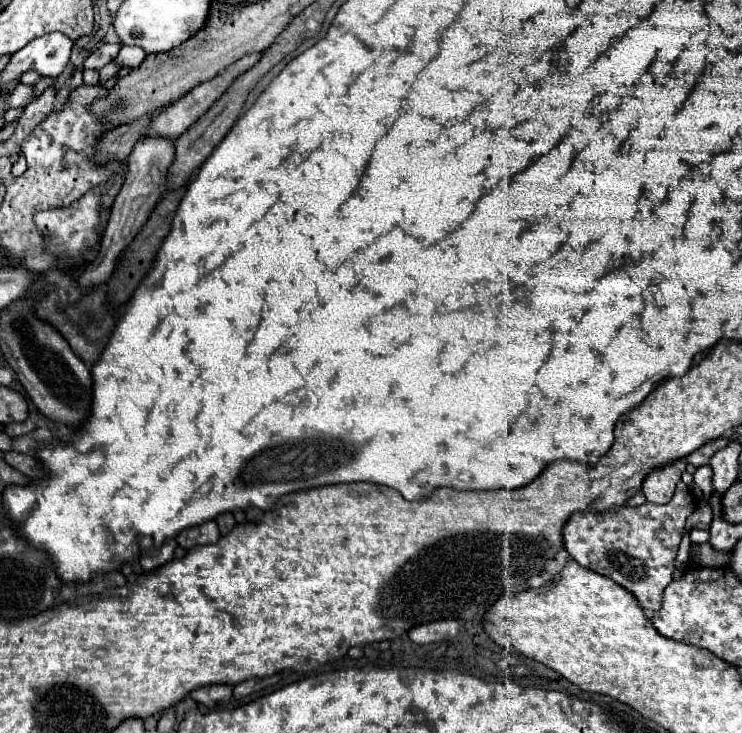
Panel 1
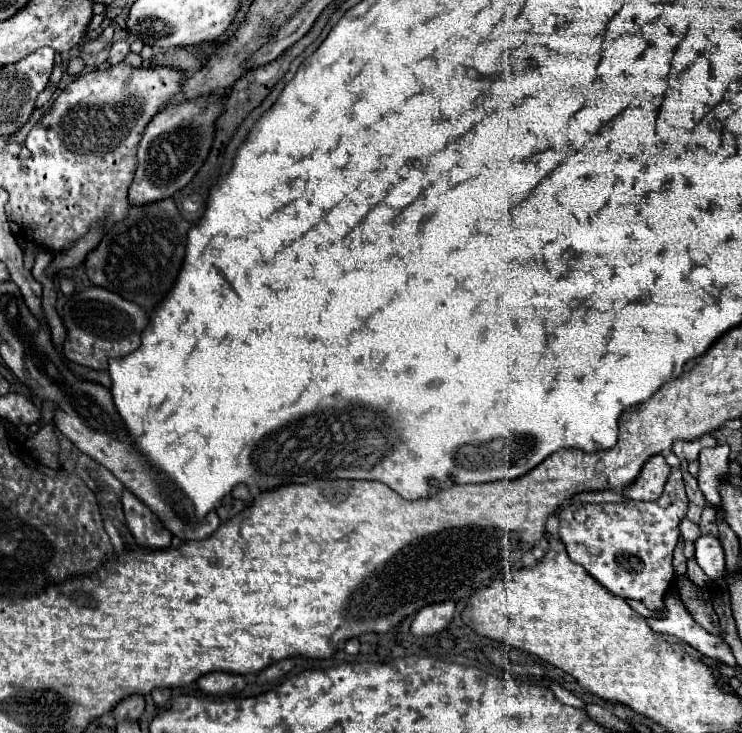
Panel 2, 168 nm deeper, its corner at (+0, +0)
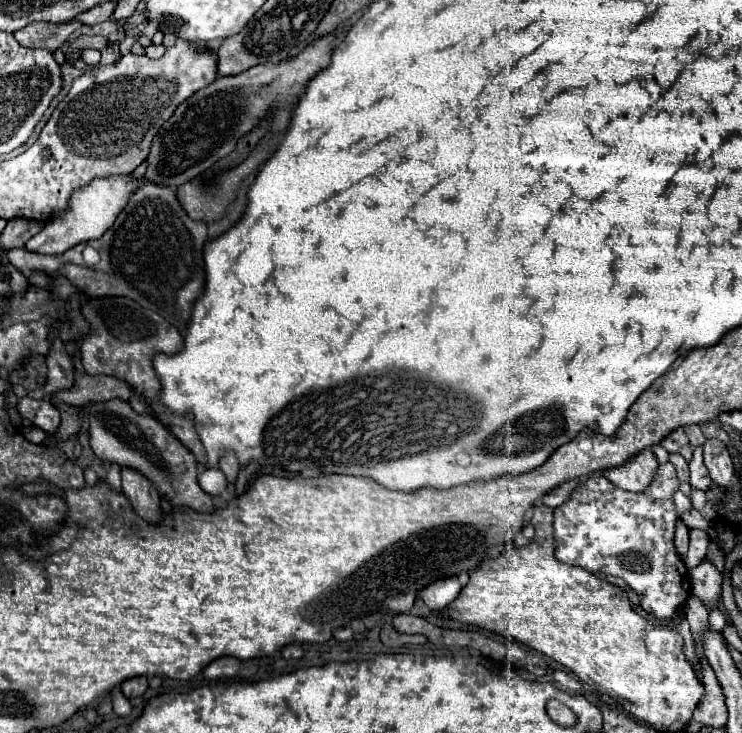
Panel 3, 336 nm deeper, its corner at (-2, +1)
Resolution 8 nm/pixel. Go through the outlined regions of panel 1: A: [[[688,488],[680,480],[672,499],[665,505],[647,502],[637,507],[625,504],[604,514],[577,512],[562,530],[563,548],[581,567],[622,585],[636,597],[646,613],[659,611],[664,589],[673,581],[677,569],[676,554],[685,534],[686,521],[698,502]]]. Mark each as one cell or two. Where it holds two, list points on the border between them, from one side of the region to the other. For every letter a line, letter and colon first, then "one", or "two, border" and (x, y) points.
A: one

